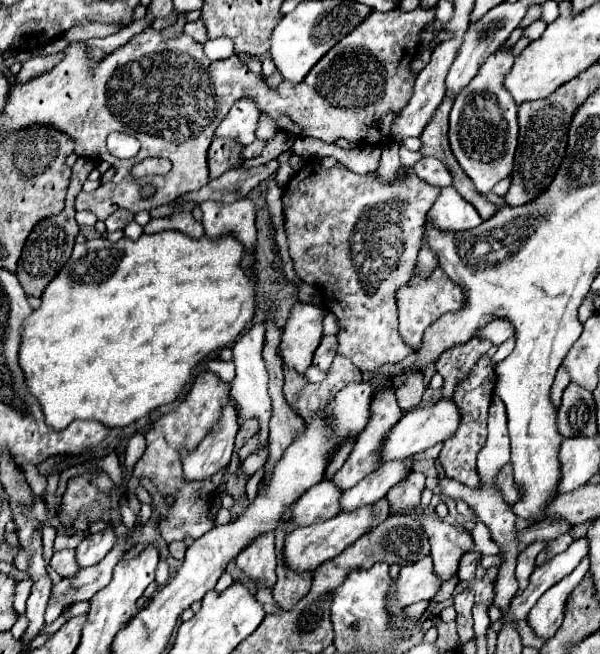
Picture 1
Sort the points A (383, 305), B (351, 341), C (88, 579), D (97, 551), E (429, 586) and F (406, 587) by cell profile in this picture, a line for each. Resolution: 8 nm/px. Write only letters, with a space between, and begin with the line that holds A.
A B
C
D
E F

